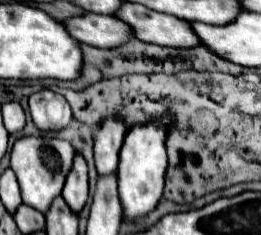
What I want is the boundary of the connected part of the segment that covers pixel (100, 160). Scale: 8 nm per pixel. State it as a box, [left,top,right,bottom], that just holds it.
[94,117,126,175]

